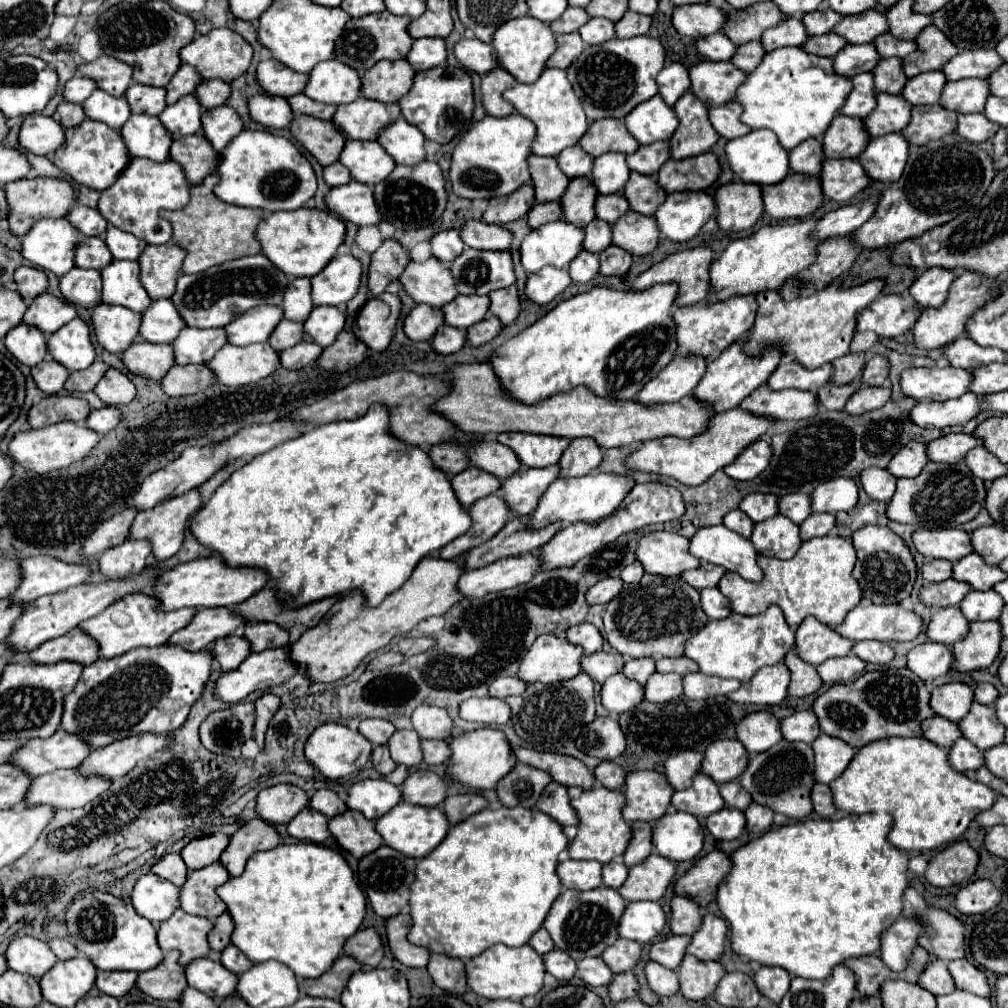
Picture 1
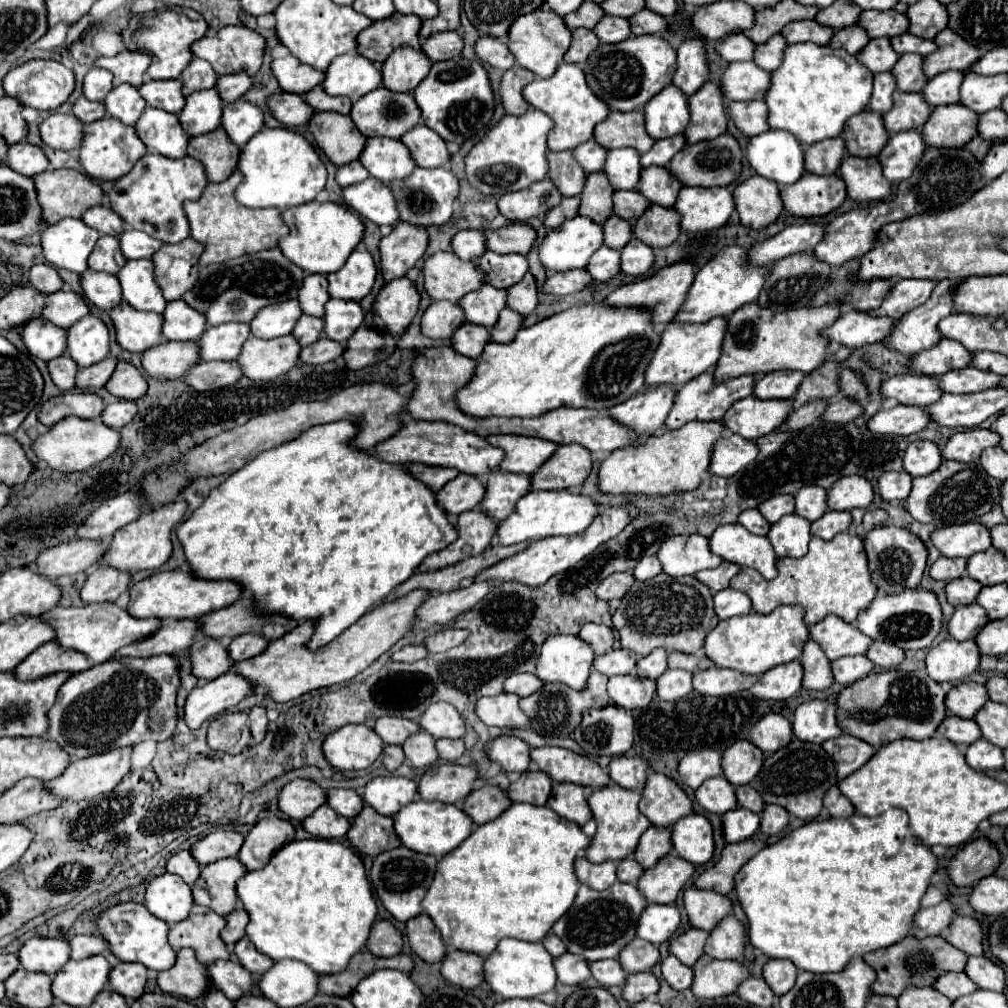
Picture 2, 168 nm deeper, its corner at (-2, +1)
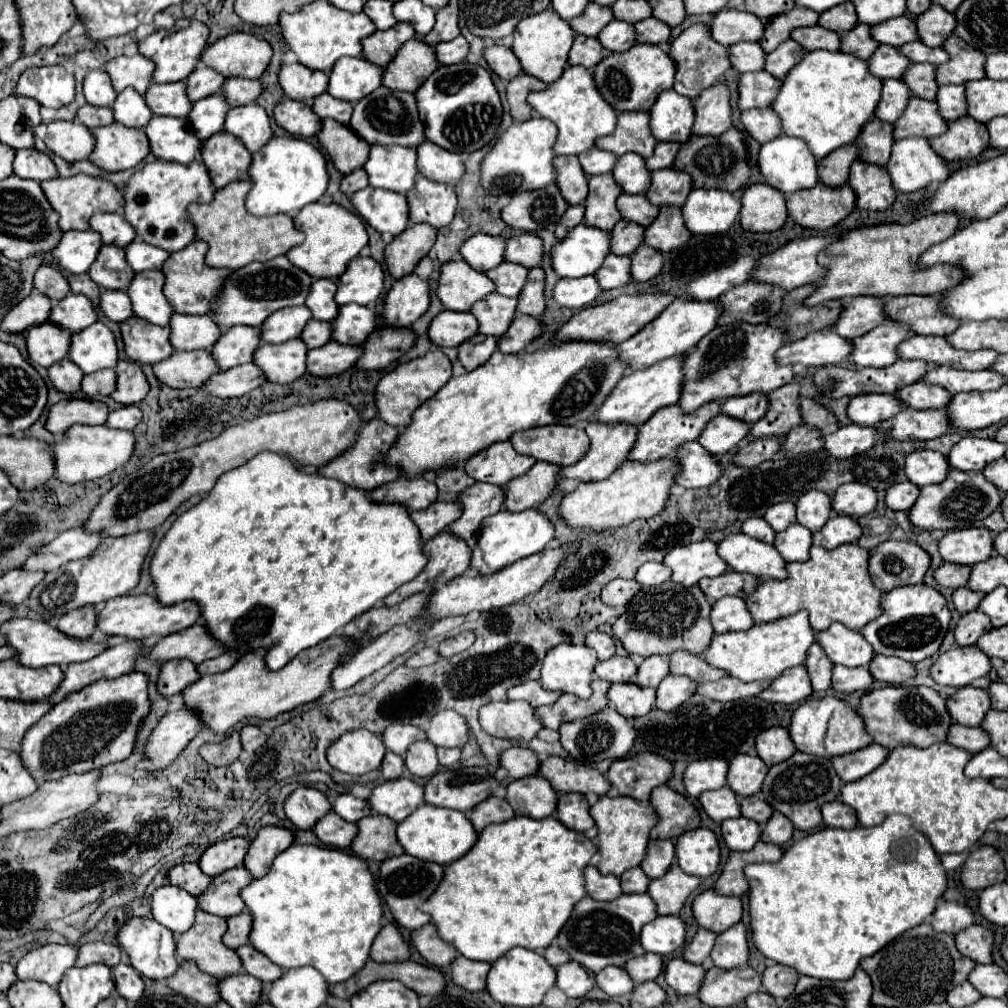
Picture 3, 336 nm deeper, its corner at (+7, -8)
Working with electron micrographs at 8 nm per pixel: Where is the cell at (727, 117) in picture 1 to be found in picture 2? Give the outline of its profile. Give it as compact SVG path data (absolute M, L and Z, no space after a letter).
M740 101L728 105L728 115L734 125L748 137L760 135L770 129L766 123L766 103L762 101Z

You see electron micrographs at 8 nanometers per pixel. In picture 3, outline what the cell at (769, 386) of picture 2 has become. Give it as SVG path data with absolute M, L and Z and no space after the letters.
M753 392L749 396L733 396L721 404L721 412L745 422L757 422L769 408L769 396L765 392Z

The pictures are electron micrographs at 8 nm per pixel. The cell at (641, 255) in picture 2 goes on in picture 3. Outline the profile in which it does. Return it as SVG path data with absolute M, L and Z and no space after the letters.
M641 244L631 254L631 278L635 282L647 282L647 280L655 278L659 274L661 266L663 266L663 256L645 244Z

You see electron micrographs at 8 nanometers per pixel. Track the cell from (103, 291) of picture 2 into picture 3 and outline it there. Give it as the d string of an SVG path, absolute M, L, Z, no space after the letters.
M103 290L99 298L99 308L113 322L123 322L133 316L129 308L129 296L125 296L125 292L121 290Z

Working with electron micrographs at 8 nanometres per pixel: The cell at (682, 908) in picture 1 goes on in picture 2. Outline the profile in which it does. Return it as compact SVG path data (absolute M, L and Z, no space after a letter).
M690 887L684 891L684 907L692 927L712 931L726 915L732 913L732 901L716 891Z

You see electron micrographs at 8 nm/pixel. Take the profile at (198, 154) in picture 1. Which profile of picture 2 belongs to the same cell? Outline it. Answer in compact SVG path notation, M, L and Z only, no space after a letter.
M220 127L202 137L194 137L190 141L188 153L192 157L202 159L210 181L220 183L236 171L240 149L234 147L234 143L230 143L230 139L226 139L226 131L222 131L222 127Z

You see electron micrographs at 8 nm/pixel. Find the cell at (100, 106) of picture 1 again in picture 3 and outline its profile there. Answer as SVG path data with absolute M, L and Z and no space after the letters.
M125 88L117 100L111 104L115 122L127 126L127 128L143 128L151 120L151 110L147 108L141 94L137 94L133 88Z

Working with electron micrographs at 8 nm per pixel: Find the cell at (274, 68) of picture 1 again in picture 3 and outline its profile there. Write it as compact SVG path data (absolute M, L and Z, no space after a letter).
M283 64L279 70L279 86L283 88L283 94L289 96L291 100L311 100L313 96L319 96L327 90L327 80L329 76L325 72L317 72L317 70L309 70L303 64Z

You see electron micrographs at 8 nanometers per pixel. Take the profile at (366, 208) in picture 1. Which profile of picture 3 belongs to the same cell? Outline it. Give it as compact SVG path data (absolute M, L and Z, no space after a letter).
M367 186L367 188L363 188L363 190L359 190L359 192L355 192L351 196L351 204L355 206L357 214L371 228L375 228L377 232L389 232L389 234L397 236L397 234L401 234L407 228L407 222L409 222L409 206L405 204L405 196L401 196L397 192L389 192L389 190Z

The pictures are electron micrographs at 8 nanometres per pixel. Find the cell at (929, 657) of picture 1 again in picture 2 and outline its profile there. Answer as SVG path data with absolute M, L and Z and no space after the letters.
M946 639L928 651L926 671L938 683L960 681L970 677L978 669L980 657L982 655L974 639Z

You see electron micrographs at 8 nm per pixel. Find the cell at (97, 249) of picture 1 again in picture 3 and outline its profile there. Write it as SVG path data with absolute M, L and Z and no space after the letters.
M103 246L97 254L97 260L89 268L91 280L105 290L125 290L133 278L133 270L125 264L123 248Z

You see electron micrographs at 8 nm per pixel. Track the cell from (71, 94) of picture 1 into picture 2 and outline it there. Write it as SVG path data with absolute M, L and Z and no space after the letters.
M94 67L84 77L84 97L90 101L102 101L110 89L112 89L112 75L106 69Z

